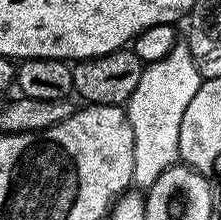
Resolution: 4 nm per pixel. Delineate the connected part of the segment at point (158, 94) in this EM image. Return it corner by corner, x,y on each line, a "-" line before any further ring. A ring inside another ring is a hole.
186,43
174,45
164,59
151,61
143,68
140,84
136,86
136,91
132,91
124,106
132,123
133,184
139,185
139,190
148,191
152,183
156,183
156,179
160,179
160,175
179,160
180,123
184,119
184,111
188,111
188,103
192,103
196,91
200,91
203,80
196,59

